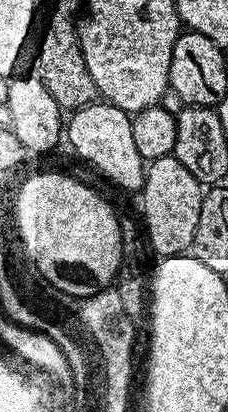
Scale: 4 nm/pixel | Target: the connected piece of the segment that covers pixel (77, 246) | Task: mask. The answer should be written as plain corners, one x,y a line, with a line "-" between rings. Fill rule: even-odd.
40,172
30,177
16,192
16,228
25,254
36,263
37,270
71,298
89,296
115,281
122,258
120,216
90,185
60,172

